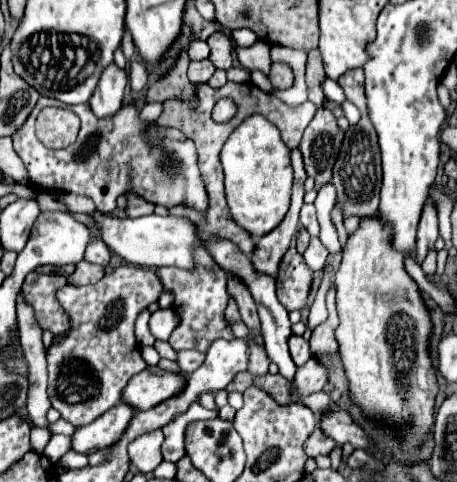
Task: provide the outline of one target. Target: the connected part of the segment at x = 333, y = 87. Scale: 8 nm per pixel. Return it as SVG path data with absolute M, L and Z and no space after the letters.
M330 79L324 81L324 95L326 95L328 101L334 101L334 103L342 103L346 99L344 91L338 87L338 83L330 81Z

